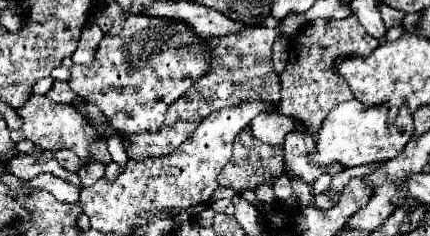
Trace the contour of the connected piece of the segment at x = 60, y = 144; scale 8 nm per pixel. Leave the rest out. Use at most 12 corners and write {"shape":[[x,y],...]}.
{"shape":[[32,95],[18,113],[22,133],[42,149],[96,161],[100,139],[76,107]]}

